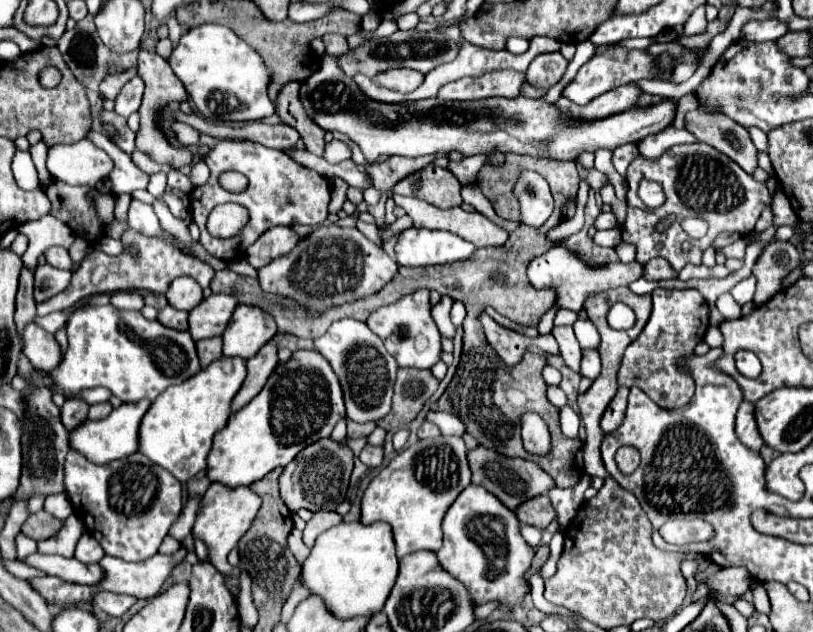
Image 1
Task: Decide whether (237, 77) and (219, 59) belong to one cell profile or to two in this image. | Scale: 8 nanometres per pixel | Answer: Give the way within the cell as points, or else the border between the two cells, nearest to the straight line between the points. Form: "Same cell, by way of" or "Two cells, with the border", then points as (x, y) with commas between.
Same cell, by way of (230, 68)

